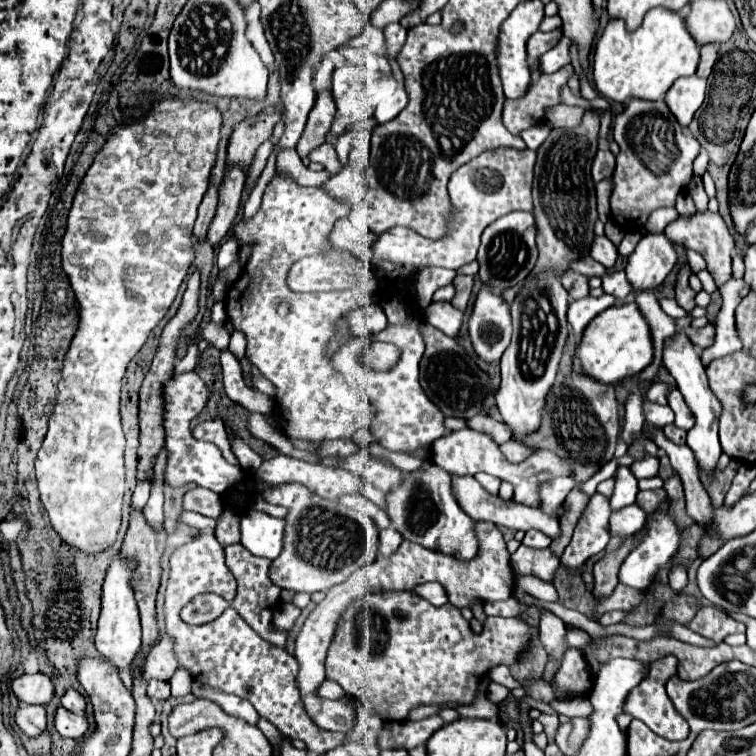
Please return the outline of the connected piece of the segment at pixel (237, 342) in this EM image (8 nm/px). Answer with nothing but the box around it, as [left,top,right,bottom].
[229,331,247,359]

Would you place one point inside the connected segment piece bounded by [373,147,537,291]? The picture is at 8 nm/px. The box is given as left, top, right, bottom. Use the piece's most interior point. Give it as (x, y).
(496, 182)

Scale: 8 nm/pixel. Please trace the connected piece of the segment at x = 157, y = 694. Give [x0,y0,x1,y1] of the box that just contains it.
[147,679,169,699]

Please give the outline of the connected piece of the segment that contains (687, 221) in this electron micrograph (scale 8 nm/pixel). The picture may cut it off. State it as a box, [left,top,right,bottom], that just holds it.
[665,211,735,285]

